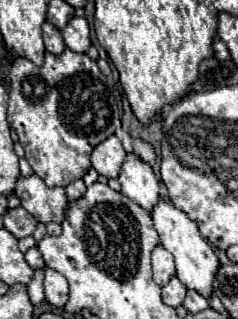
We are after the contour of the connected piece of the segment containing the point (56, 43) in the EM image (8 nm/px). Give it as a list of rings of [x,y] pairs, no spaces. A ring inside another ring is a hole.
[[[49,21],[43,23],[43,41],[45,41],[45,49],[49,53],[59,55],[65,49],[65,43],[61,39],[61,31],[57,27],[53,27]]]

